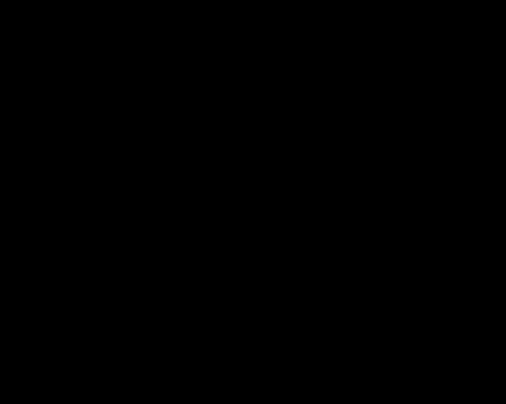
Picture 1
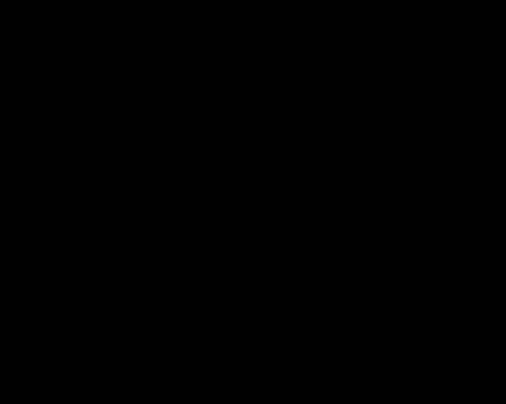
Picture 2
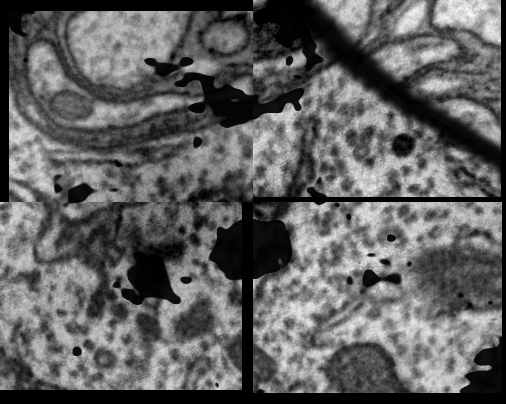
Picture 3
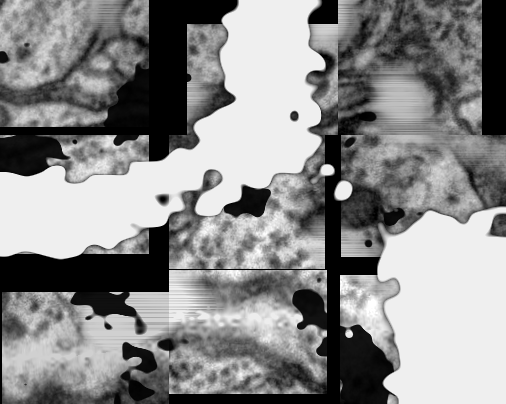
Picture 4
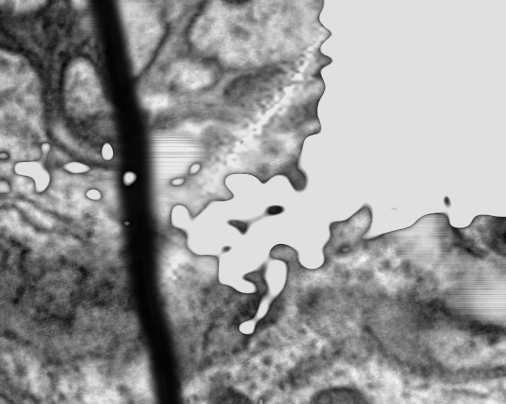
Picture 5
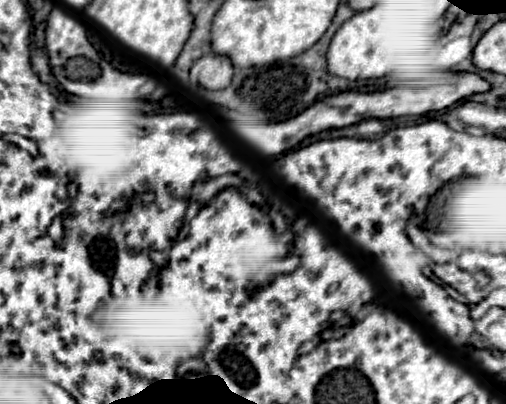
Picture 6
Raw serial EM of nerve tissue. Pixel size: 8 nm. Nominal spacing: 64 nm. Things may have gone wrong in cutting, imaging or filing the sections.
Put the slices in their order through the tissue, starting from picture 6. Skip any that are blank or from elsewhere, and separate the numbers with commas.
6, 3, 5, 4

